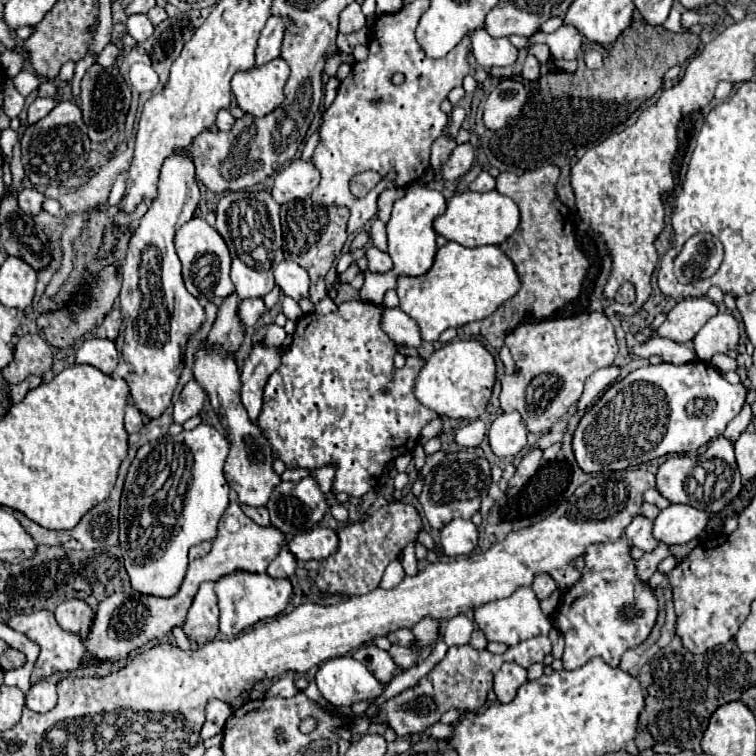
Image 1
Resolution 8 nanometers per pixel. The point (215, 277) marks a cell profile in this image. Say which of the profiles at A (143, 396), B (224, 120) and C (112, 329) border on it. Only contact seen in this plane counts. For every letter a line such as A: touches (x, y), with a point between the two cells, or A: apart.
A: touches (181, 264)
B: apart
C: apart

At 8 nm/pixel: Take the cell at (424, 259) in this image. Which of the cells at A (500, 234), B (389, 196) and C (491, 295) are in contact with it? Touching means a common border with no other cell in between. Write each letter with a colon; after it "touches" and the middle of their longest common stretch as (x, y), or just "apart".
A: touches (438, 216)
B: touches (394, 203)
C: touches (421, 274)

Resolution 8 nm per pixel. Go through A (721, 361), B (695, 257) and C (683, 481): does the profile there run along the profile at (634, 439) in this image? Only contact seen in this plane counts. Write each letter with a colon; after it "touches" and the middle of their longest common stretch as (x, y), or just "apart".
A: touches (715, 368)
B: apart
C: touches (681, 453)

